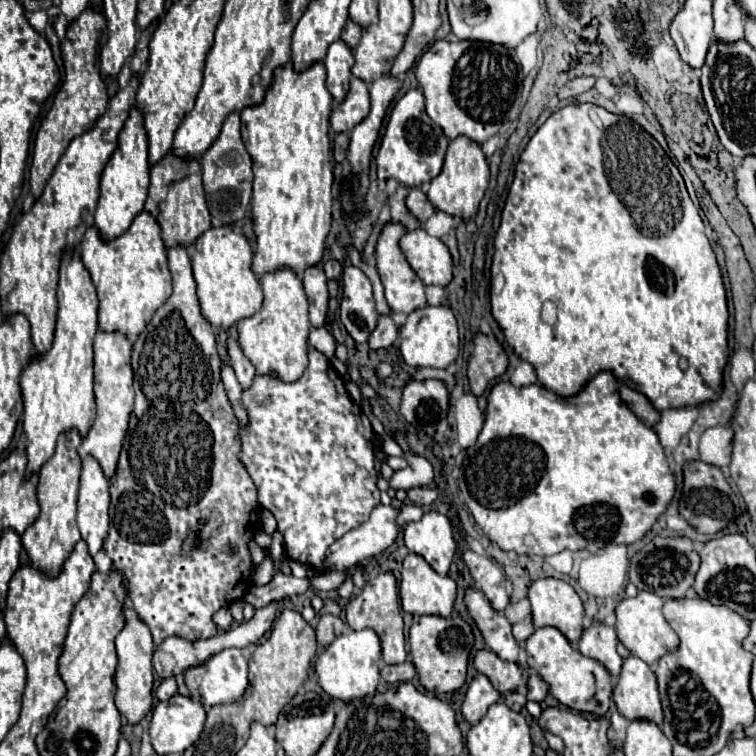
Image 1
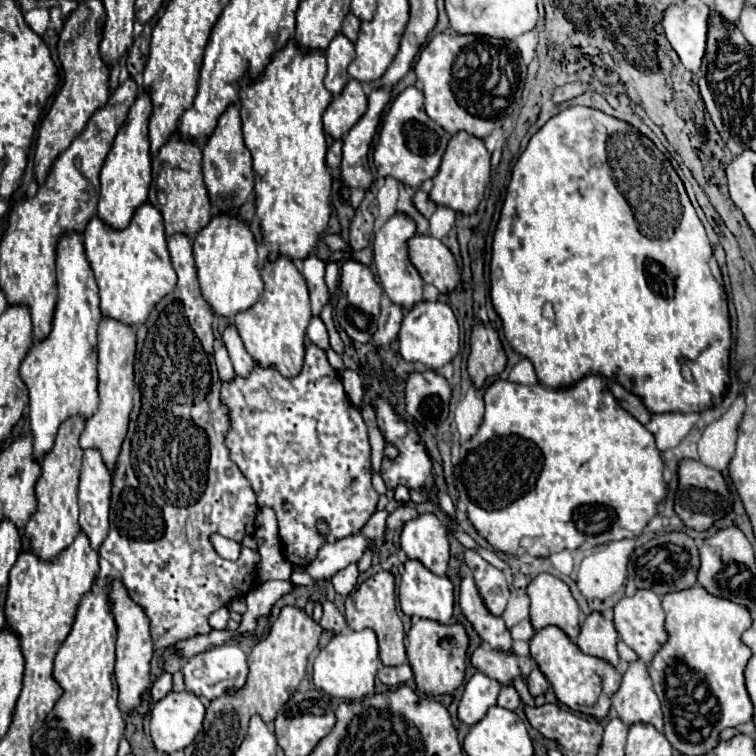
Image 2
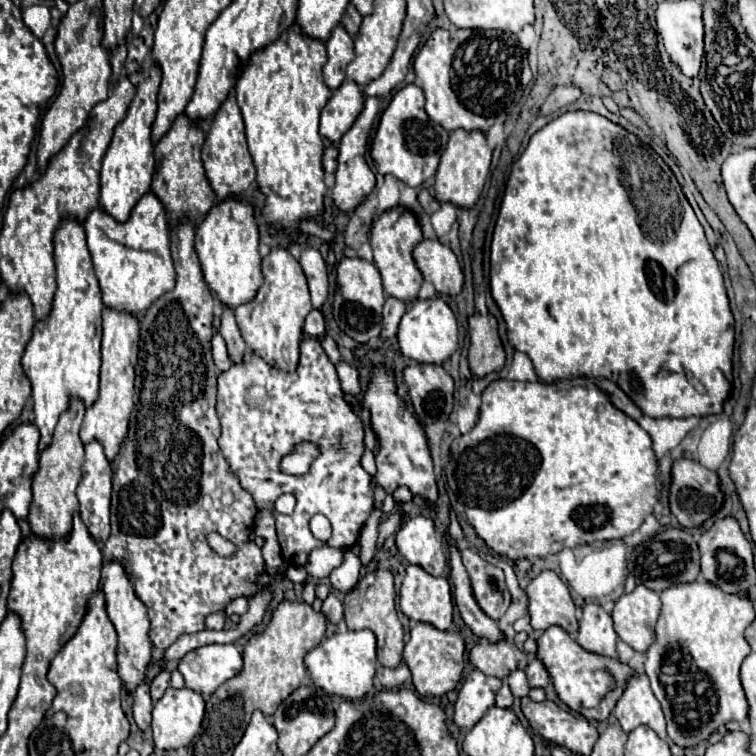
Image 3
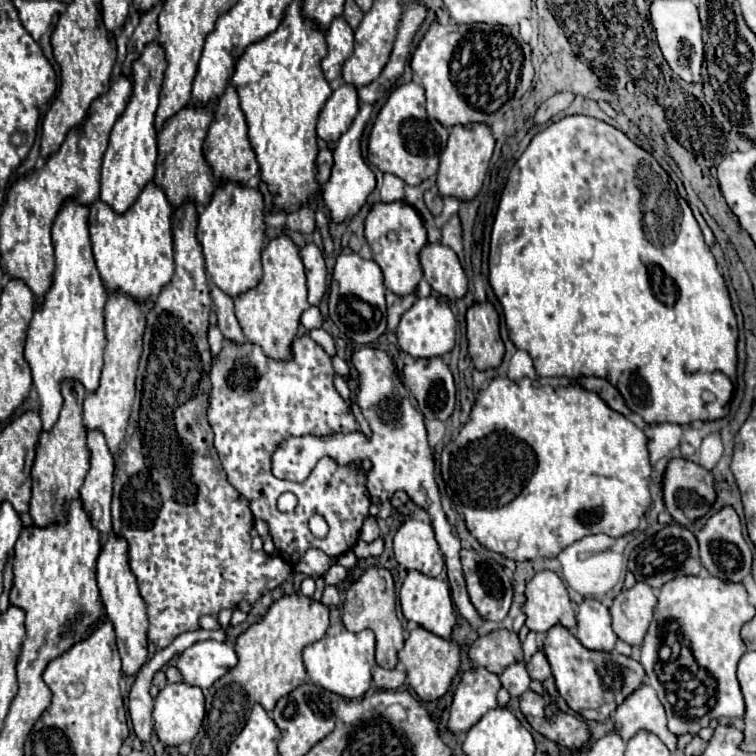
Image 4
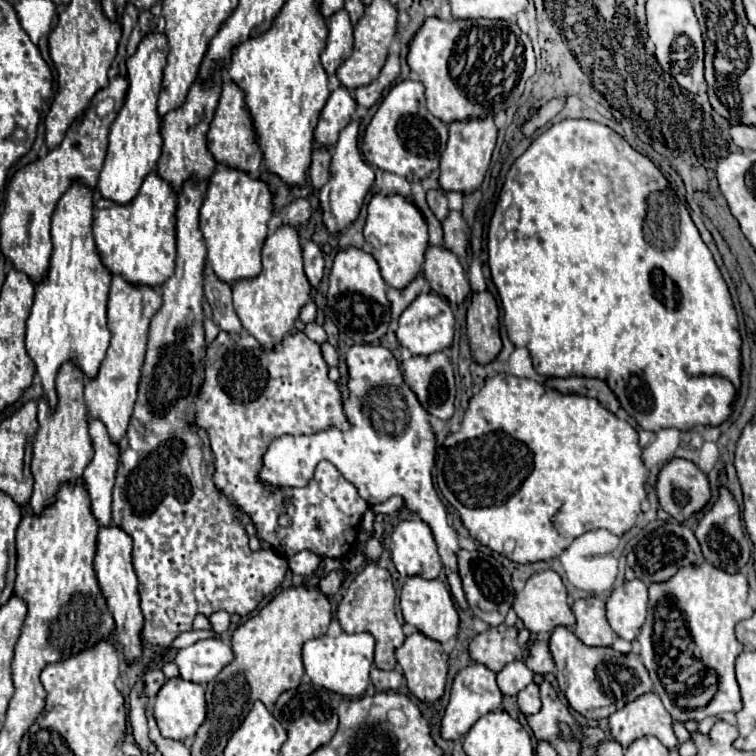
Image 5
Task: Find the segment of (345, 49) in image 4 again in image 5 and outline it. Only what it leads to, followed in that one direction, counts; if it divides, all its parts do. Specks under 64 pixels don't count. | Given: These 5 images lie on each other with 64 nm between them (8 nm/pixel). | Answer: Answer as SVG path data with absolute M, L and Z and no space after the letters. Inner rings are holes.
M342 8L328 18L328 40L322 52L322 66L328 74L334 74L336 68L352 54L352 22L348 12Z

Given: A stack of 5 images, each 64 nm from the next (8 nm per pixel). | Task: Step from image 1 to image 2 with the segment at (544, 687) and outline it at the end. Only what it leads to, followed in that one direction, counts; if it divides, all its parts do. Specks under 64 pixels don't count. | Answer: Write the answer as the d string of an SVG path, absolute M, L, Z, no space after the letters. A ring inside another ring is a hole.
M534 666L534 668L532 668L530 676L526 678L526 684L528 684L528 688L530 688L530 694L532 694L532 696L544 694L544 692L546 692L546 688L548 688L548 680L546 680L546 676L542 674L542 670L540 670L538 666Z

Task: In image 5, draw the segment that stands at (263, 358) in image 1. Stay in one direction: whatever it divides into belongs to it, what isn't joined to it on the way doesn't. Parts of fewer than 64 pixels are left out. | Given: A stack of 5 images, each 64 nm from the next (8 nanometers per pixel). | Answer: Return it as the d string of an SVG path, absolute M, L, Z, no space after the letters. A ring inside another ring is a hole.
M280 226L262 248L262 272L254 278L236 280L232 286L234 310L248 334L264 348L278 344L294 326L300 308L310 300L310 282L302 268L302 246L294 226Z

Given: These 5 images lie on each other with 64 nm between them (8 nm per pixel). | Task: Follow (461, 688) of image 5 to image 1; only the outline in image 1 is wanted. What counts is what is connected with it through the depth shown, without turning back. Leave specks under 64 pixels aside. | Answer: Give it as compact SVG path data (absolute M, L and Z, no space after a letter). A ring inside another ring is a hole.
M478 674L470 682L464 702L462 702L464 720L470 724L476 724L486 714L490 704L498 702L498 698L500 698L500 692L492 686L492 682L484 674Z

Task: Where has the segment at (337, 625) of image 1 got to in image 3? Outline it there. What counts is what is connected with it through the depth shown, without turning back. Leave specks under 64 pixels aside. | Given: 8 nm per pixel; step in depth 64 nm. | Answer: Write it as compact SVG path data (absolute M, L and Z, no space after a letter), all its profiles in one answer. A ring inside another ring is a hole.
M328 592L324 604L322 604L322 612L326 616L326 620L338 624L342 620L342 602L336 598L334 592Z

